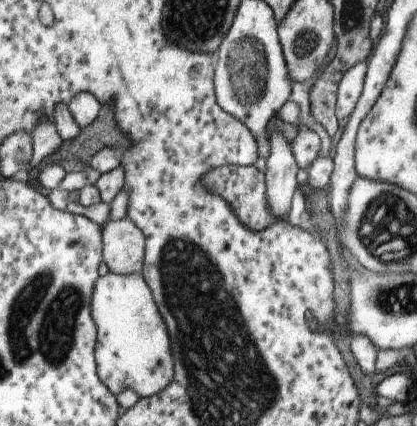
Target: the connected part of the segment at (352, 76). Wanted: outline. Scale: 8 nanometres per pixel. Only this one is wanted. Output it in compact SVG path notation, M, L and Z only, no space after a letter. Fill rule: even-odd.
M359 62L352 65L339 80L334 107L337 119L345 119L355 109L362 92L365 72L365 62Z

